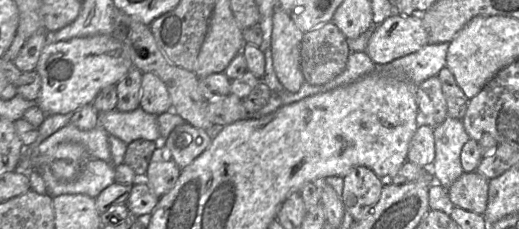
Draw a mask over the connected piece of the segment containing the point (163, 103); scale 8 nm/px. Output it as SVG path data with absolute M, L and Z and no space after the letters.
M153 72L143 73L140 107L149 114L172 111L172 101L164 82Z

